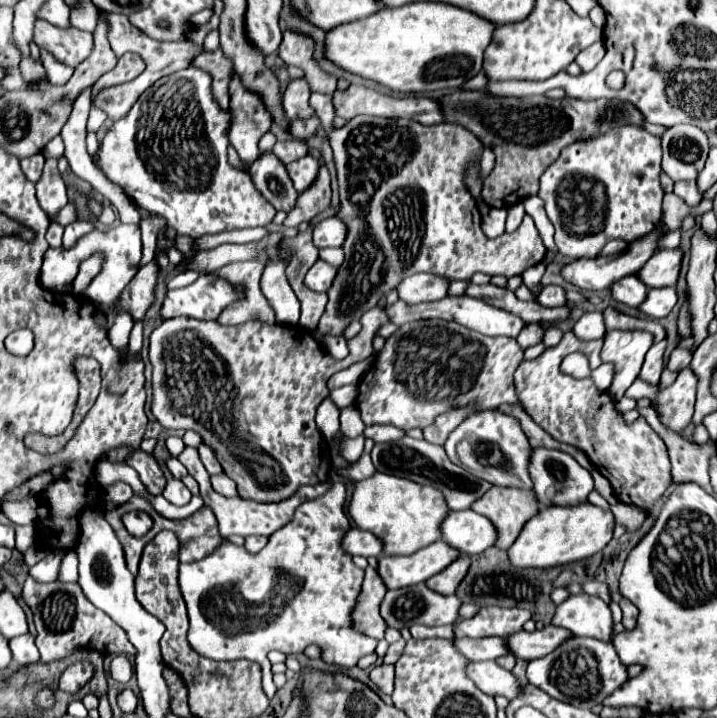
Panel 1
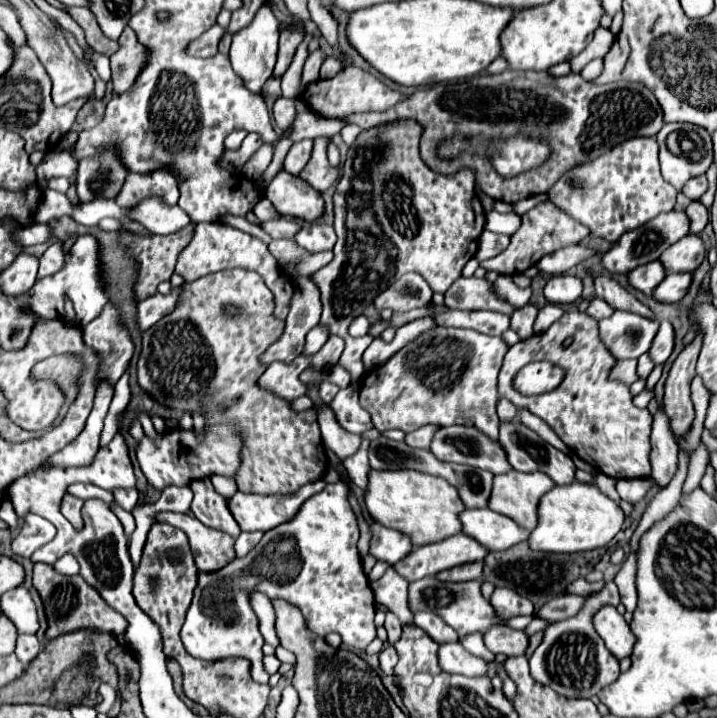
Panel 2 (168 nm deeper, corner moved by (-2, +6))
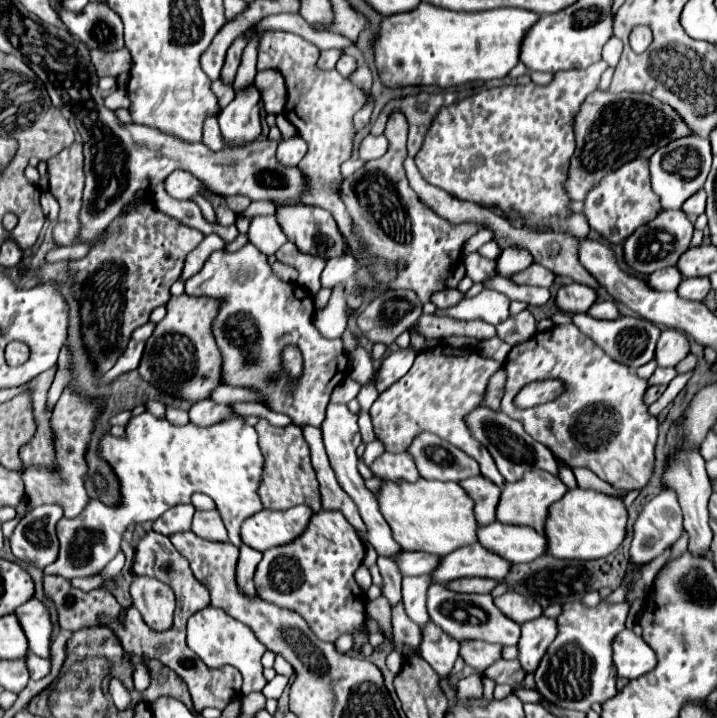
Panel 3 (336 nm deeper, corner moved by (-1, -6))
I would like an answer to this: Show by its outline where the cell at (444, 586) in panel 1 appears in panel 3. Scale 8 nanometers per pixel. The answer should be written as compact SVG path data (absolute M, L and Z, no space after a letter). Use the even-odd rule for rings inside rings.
M459 578L447 582L447 588L453 592L469 592L469 594L489 594L497 586L497 580L489 578Z

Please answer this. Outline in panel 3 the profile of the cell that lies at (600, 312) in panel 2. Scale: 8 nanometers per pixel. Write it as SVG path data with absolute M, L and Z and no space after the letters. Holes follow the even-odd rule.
M603 300L603 302L595 302L589 310L591 316L601 318L601 320L615 320L619 316L619 308L613 300Z

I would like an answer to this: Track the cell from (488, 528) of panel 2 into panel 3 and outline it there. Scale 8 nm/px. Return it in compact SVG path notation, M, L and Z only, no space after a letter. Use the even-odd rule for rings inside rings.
M493 522L487 526L479 526L477 538L487 550L505 556L505 560L511 560L513 564L531 562L547 552L545 534L539 534L529 526L509 526Z

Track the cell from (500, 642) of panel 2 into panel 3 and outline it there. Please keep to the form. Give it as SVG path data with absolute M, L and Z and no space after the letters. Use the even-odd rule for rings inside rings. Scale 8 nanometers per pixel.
M465 640L465 644L461 644L459 656L467 666L475 670L485 670L487 666L491 666L495 660L501 658L501 646L487 644L481 640Z

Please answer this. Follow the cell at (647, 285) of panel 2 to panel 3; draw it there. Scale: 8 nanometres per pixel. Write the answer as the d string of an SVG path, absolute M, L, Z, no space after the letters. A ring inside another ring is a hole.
M663 268L663 270L657 270L649 276L649 286L655 288L655 290L675 290L679 284L681 284L683 276L679 272L679 268Z

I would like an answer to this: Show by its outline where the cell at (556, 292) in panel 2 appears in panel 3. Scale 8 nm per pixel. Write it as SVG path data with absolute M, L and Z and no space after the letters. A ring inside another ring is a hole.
M577 282L561 286L557 292L557 306L567 314L587 312L595 304L595 300L597 300L597 290Z

